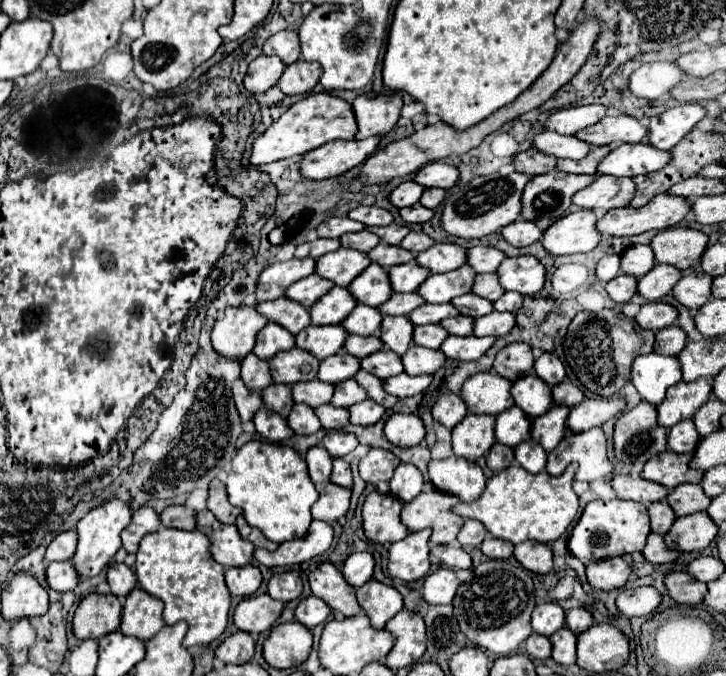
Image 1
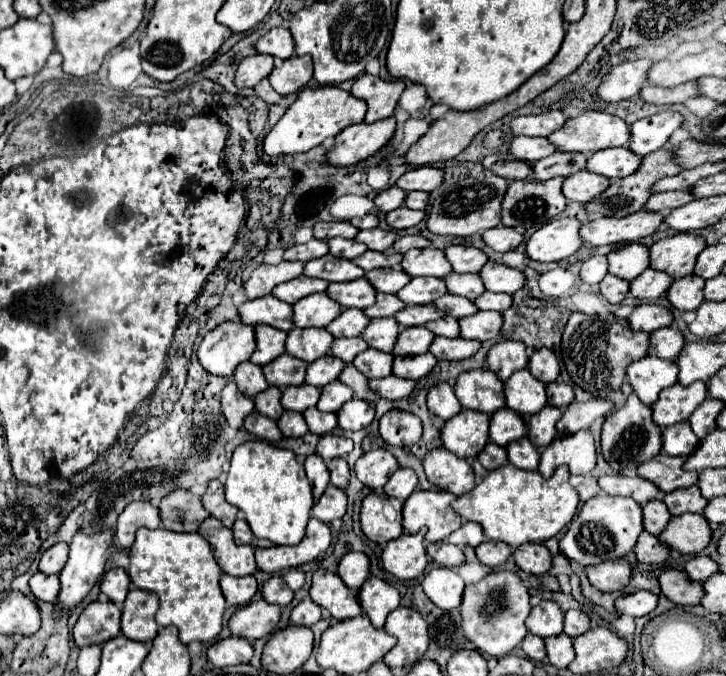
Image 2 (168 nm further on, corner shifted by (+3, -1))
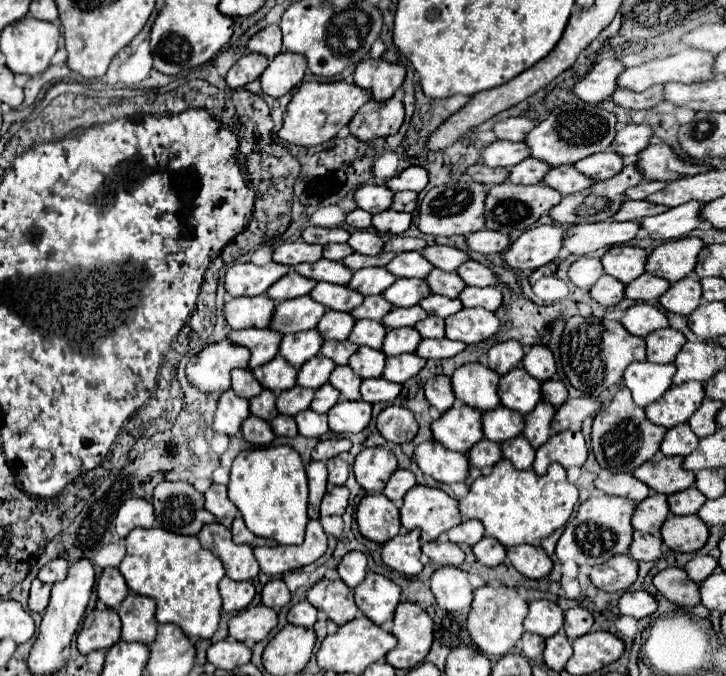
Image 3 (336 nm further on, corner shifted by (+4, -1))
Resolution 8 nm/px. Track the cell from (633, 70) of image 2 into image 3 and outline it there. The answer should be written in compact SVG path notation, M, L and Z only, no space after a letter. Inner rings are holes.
M616 58L600 60L584 78L580 78L572 92L588 104L598 104L602 100L610 100L612 92L618 88L616 78L624 68Z

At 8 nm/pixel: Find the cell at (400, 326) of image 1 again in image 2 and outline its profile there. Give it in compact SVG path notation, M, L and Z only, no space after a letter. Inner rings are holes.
M383 318L383 320L371 320L369 326L365 328L365 332L361 334L361 338L377 350L393 352L393 348L395 348L393 344L395 344L399 332L401 332L401 328L393 318Z

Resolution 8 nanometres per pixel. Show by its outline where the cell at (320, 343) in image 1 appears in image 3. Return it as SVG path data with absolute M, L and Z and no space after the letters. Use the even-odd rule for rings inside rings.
M306 330L298 334L286 334L280 342L280 356L286 358L294 368L300 368L304 362L314 358L322 348L322 338L318 330Z

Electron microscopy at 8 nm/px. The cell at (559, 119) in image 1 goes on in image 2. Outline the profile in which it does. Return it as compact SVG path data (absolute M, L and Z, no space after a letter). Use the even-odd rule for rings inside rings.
M549 110L537 116L521 116L511 122L511 130L515 136L549 136L559 130L569 116L563 110Z

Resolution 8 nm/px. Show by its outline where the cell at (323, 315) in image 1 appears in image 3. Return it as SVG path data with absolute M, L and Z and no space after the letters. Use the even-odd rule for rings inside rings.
M300 296L294 300L284 300L276 304L270 330L280 334L292 334L302 330L312 330L324 316L326 308L312 300L310 296Z

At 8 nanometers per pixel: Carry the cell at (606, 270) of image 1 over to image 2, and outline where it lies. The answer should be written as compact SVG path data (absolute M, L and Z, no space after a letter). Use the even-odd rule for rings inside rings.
M591 256L581 266L581 278L583 282L597 286L607 274L607 258L605 256Z

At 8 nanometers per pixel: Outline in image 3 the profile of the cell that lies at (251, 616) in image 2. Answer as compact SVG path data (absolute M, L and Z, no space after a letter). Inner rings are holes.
M250 606L230 618L230 636L238 642L264 640L278 624L276 612L268 606Z

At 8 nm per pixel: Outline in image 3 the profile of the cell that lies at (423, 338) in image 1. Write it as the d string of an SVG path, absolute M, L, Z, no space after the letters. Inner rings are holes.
M398 328L398 330L388 330L384 338L382 352L386 356L398 356L406 352L414 352L418 348L418 342L422 336L414 328Z

